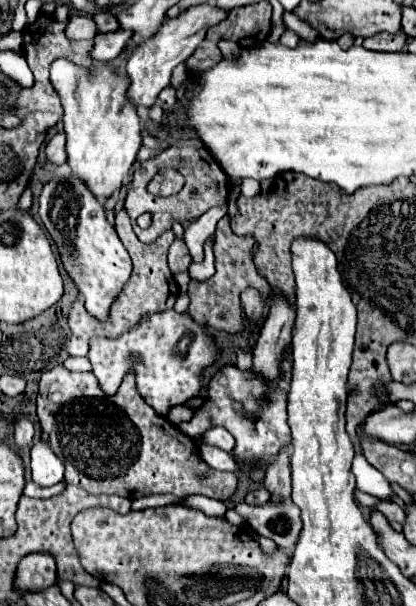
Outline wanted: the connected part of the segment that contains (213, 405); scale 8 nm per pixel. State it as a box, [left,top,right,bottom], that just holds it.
[179,366,291,460]

